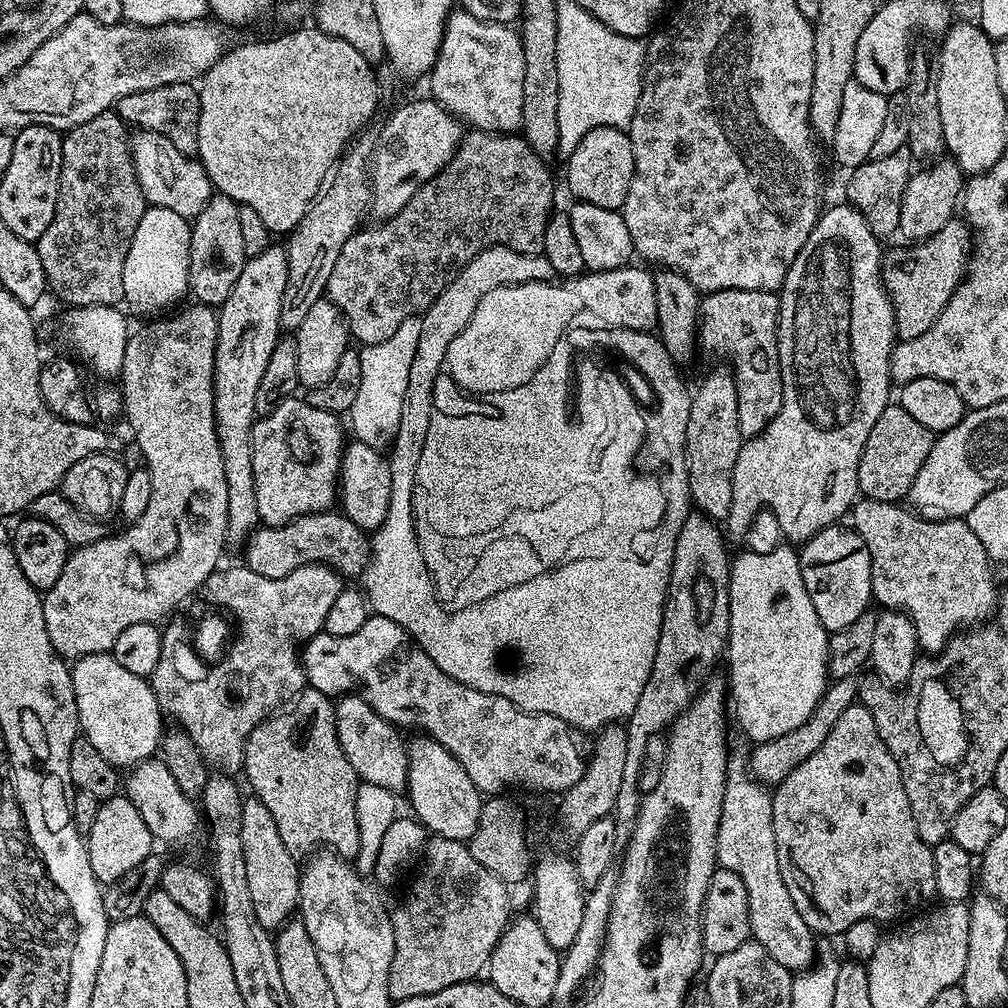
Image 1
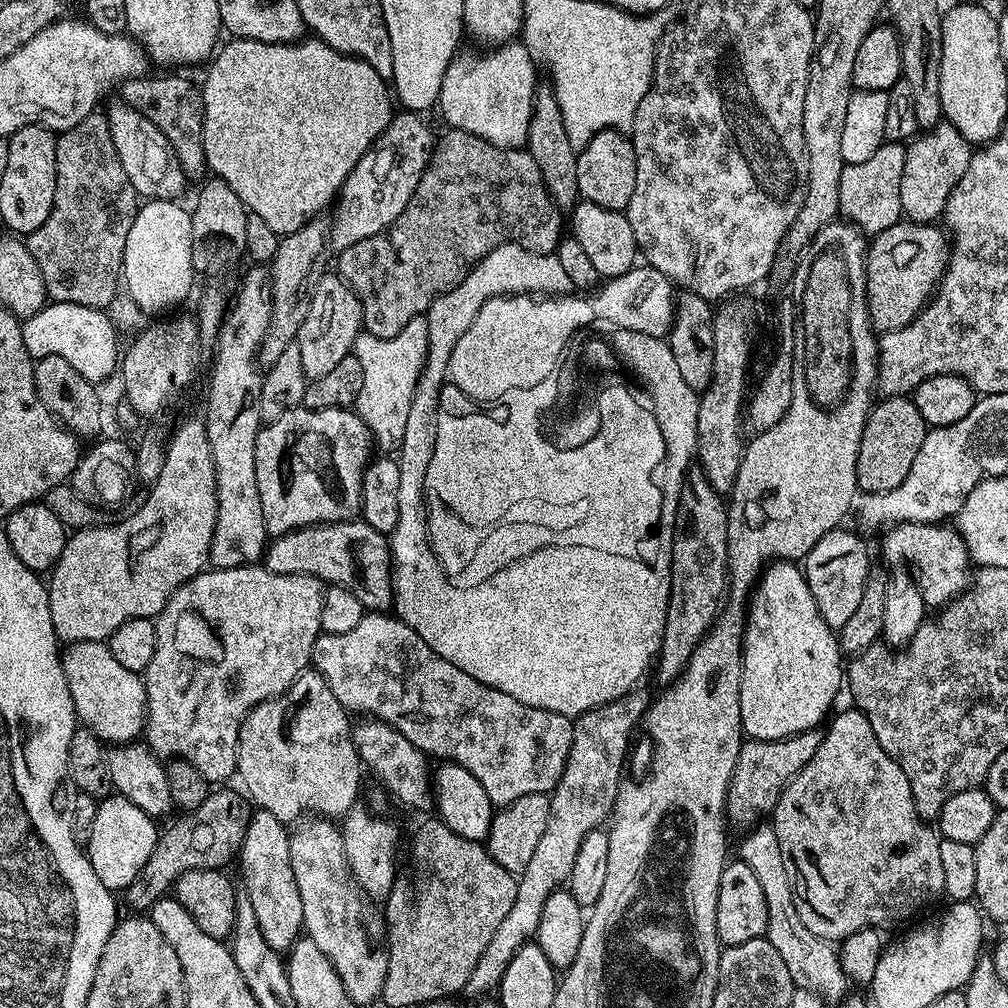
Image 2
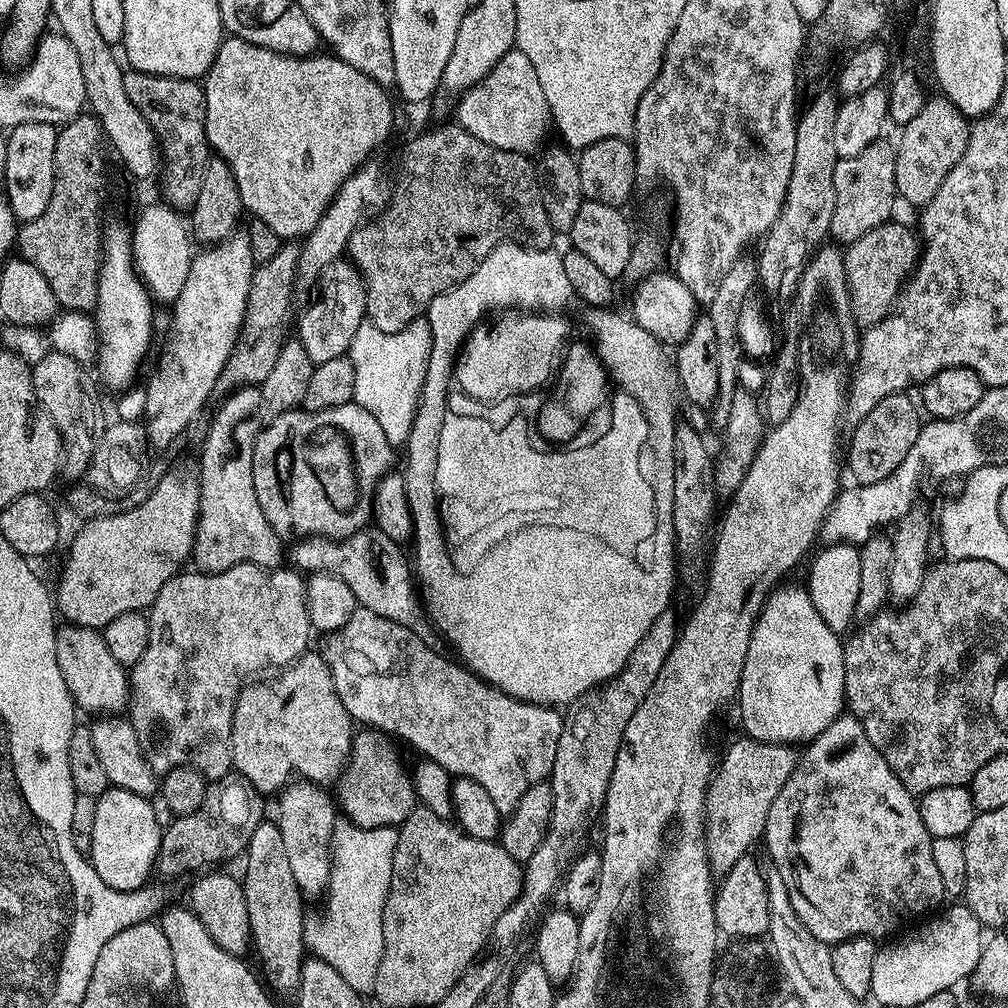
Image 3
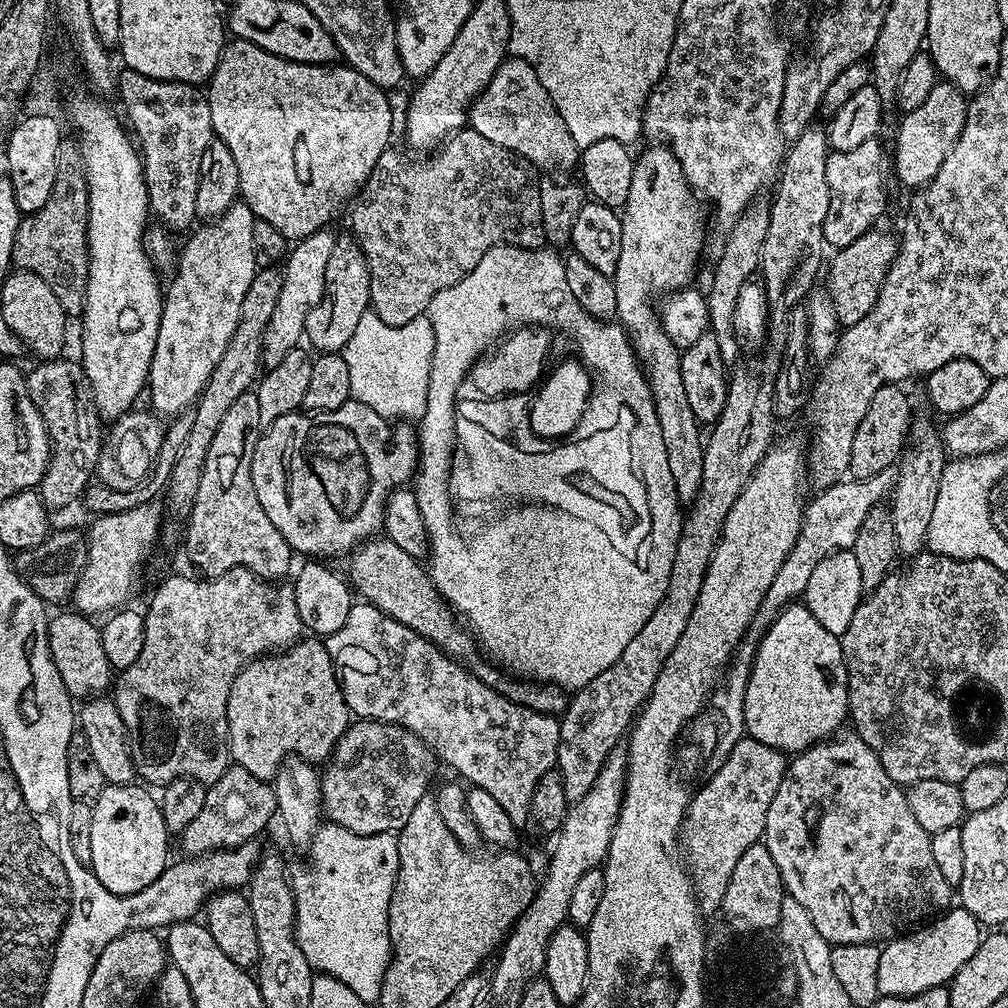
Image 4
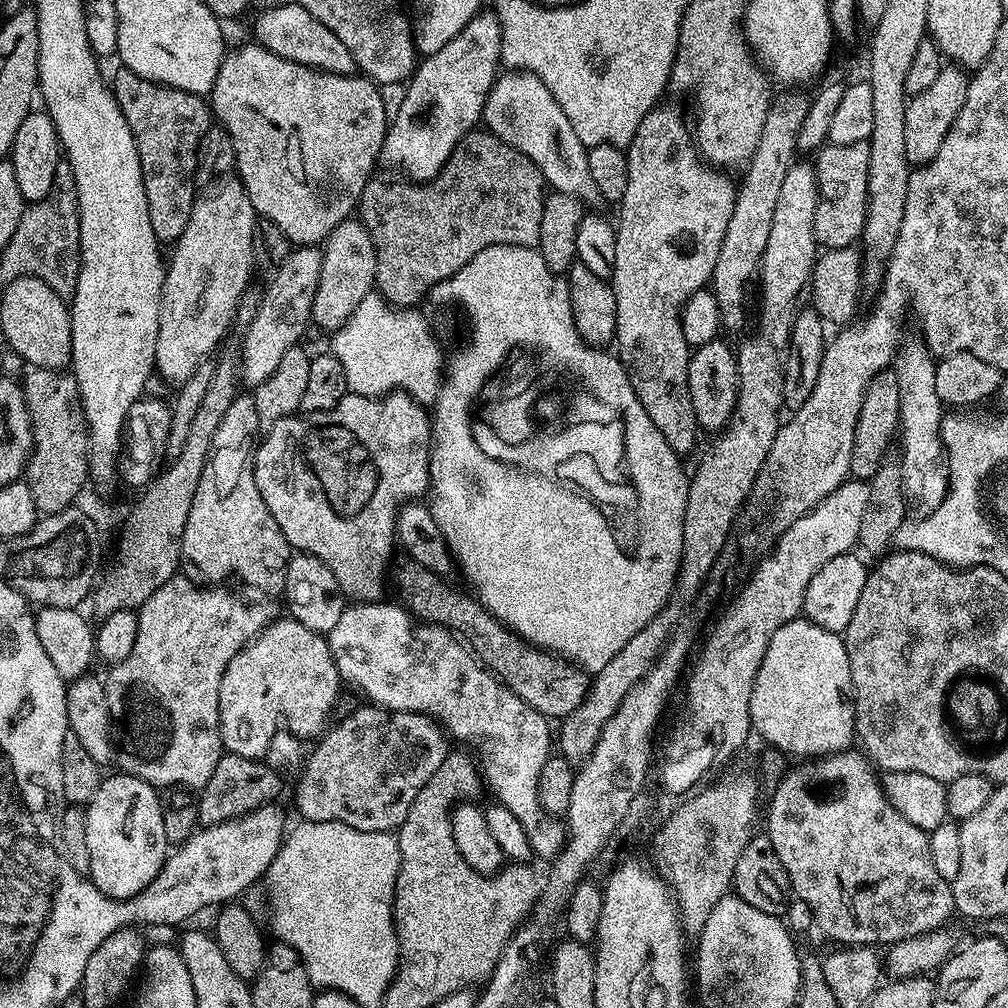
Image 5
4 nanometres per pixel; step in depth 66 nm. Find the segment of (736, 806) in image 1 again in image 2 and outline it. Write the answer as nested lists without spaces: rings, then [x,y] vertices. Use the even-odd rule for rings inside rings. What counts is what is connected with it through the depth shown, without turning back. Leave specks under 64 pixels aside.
[[[771,827],[754,829],[741,842],[738,856],[744,860],[746,866],[750,866],[754,878],[758,878],[758,886],[762,886],[768,911],[766,938],[774,946],[774,950],[782,954],[782,962],[786,962],[786,970],[790,970],[793,985],[797,989],[814,993],[829,1005],[839,1005],[850,984],[844,977],[837,949],[829,941],[810,934],[810,930],[802,926],[802,918],[798,918],[798,910],[794,910],[792,887],[782,866],[778,838],[772,833]]]

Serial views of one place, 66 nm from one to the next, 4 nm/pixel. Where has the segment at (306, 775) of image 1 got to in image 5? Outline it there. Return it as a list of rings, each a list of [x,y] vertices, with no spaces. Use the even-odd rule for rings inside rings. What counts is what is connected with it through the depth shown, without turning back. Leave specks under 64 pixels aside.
[[[291,618],[283,619],[273,619],[247,648],[238,650],[238,654],[230,658],[222,674],[222,686],[218,690],[218,710],[220,737],[225,753],[233,752],[242,758],[258,760],[267,757],[270,740],[281,729],[301,738],[316,738],[325,731],[329,723],[328,715],[340,696],[342,681],[336,669],[334,654],[328,645],[328,637],[325,633],[302,626],[302,622]]]

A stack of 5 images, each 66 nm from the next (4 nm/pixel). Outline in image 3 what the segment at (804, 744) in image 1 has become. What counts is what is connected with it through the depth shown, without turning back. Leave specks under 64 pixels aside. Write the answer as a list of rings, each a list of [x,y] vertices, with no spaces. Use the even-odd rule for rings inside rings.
[[[751,738],[743,739],[734,741],[725,750],[724,756],[722,752],[704,799],[704,844],[708,848],[708,865],[716,874],[728,872],[730,866],[738,862],[738,858],[749,855],[753,851],[752,847],[761,843],[770,806],[774,806],[774,798],[778,798],[778,790],[786,786],[790,774],[794,774],[796,769],[798,752],[793,745],[771,744]]]

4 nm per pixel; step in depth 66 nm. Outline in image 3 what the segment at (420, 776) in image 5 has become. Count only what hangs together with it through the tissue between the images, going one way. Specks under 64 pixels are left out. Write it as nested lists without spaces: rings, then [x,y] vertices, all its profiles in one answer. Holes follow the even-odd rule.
[[[379,730],[357,731],[352,737],[348,764],[334,785],[334,800],[339,811],[359,828],[399,826],[417,807],[411,775],[406,768],[404,772],[404,764],[391,742],[393,743]]]

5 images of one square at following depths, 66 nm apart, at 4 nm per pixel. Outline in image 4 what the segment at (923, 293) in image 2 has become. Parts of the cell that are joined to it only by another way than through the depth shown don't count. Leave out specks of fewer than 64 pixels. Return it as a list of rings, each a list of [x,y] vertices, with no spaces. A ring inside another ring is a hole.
[[[873,230],[862,234],[862,238],[850,242],[850,246],[839,249],[833,255],[836,257],[832,261],[831,259],[827,261],[828,288],[826,288],[826,294],[832,300],[834,314],[844,328],[862,322],[862,318],[870,314],[890,266],[896,261],[897,247],[897,237],[892,237],[888,232]]]

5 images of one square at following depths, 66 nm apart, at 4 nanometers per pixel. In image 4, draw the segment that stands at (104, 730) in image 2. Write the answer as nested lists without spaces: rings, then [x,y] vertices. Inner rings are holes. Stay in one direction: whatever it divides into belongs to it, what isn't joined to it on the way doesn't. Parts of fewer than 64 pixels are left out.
[[[67,610],[61,616],[53,615],[48,622],[48,645],[58,666],[58,674],[68,693],[74,698],[91,698],[105,691],[104,687],[114,680],[114,670],[102,650],[100,628],[89,617],[75,611]]]

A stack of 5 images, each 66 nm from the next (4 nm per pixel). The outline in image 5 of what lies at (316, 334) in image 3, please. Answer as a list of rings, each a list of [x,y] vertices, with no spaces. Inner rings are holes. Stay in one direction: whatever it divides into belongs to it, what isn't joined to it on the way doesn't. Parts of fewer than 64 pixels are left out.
[[[358,218],[343,220],[334,226],[322,245],[324,257],[318,282],[318,294],[314,298],[311,323],[325,334],[340,331],[358,310],[362,298],[373,295],[376,288],[376,251],[370,230]]]

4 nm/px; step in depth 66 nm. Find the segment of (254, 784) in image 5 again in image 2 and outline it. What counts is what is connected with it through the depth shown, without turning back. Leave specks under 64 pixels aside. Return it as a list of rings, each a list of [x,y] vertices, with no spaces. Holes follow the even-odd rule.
[[[224,790],[209,791],[206,802],[202,802],[202,806],[187,813],[183,817],[185,820],[178,821],[173,828],[168,828],[165,832],[163,829],[146,866],[142,866],[134,882],[123,889],[122,900],[124,896],[133,913],[147,913],[155,900],[169,895],[176,880],[187,871],[203,868],[224,870],[228,868],[226,866],[231,860],[233,863],[248,829],[250,808],[234,793],[220,791]]]

